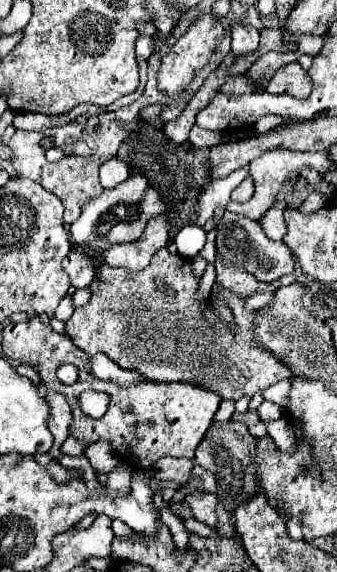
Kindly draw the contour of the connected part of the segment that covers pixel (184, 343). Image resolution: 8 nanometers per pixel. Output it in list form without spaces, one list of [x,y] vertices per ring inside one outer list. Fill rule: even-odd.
[[[168,249],[158,251],[152,257],[150,265],[132,277],[128,277],[124,269],[114,269],[114,267],[108,267],[106,263],[102,263],[96,271],[96,279],[92,279],[92,283],[88,287],[92,297],[86,305],[74,309],[74,315],[66,321],[66,335],[74,341],[76,347],[86,351],[88,355],[104,353],[122,369],[138,371],[140,375],[144,375],[150,381],[194,383],[202,389],[212,389],[222,399],[230,399],[230,401],[236,401],[240,397],[252,397],[282,379],[290,379],[292,373],[282,361],[278,361],[276,357],[272,359],[272,355],[268,351],[254,345],[254,341],[252,341],[254,311],[244,309],[244,301],[240,297],[236,297],[234,293],[220,287],[220,293],[226,297],[226,303],[234,311],[234,317],[238,323],[238,331],[236,331],[234,327],[226,325],[216,315],[212,301],[194,299],[194,291],[198,289],[198,283],[200,281],[192,275],[190,259],[186,259],[182,255],[170,255]],[[156,281],[166,283],[176,293],[174,303],[168,303],[164,299],[164,293],[156,285]]]

